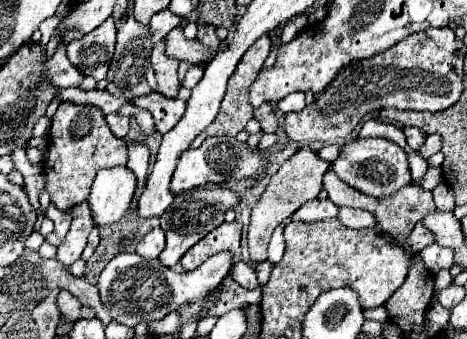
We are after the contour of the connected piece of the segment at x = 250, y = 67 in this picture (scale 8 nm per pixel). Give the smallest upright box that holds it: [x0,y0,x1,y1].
[191,35,271,147]

